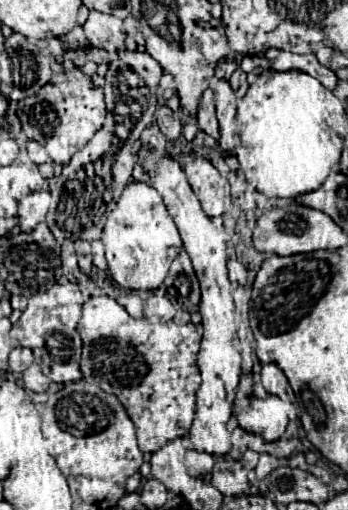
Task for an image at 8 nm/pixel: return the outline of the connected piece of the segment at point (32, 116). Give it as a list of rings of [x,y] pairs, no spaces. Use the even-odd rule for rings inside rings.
[[[78,67],[64,69],[54,73],[38,93],[20,99],[16,115],[20,119],[26,139],[40,143],[52,163],[66,165],[70,157],[78,149],[82,149],[90,141],[90,137],[102,127],[106,115],[104,91],[100,87],[92,87]]]

